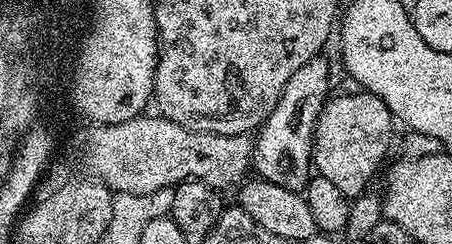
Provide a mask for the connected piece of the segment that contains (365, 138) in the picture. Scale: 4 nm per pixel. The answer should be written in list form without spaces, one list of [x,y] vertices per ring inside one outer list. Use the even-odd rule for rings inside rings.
[[[354,91],[344,97],[332,96],[319,113],[319,121],[315,125],[315,144],[313,146],[313,165],[318,176],[330,179],[344,195],[352,199],[368,192],[375,172],[383,165],[387,152],[391,149],[391,124],[393,118],[389,107],[380,97],[366,91]]]

